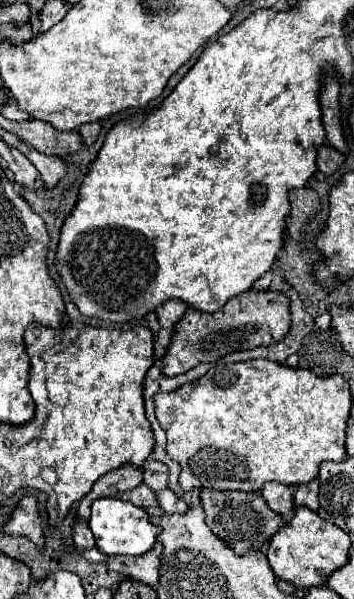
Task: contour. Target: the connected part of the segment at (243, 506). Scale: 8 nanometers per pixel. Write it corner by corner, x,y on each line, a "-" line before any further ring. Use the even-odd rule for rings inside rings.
204,487
200,497
202,497
204,511
206,511
206,525
224,543
228,543
234,549
234,553
238,553
238,555
242,555
250,549
258,549
258,551
266,553
270,537
284,525
284,519
278,513
272,513
268,509
268,505
264,505
260,491
244,493
244,491
216,491
216,489

